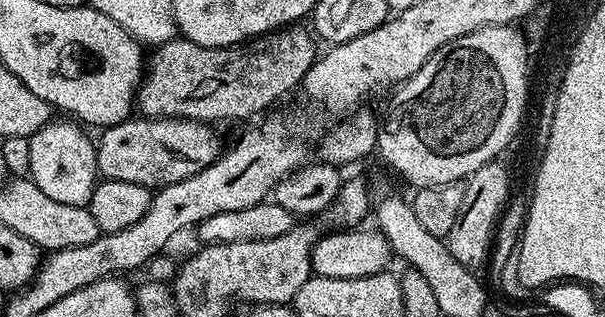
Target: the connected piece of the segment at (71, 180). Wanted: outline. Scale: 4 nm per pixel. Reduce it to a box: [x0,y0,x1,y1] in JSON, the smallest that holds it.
[29,122,98,207]

